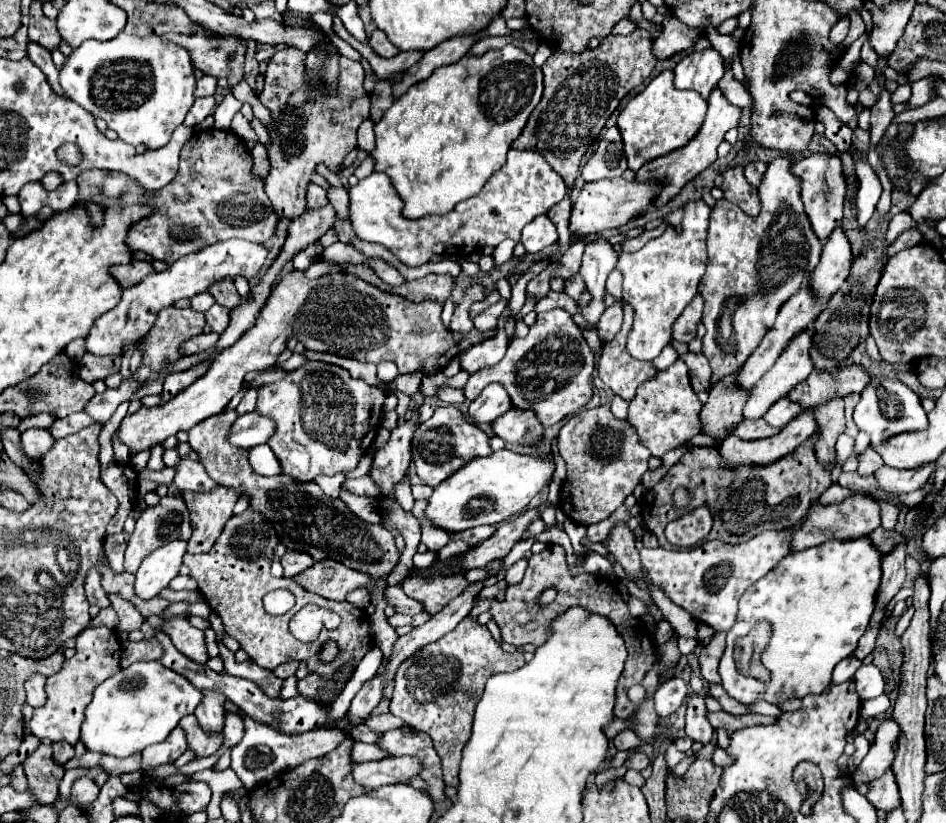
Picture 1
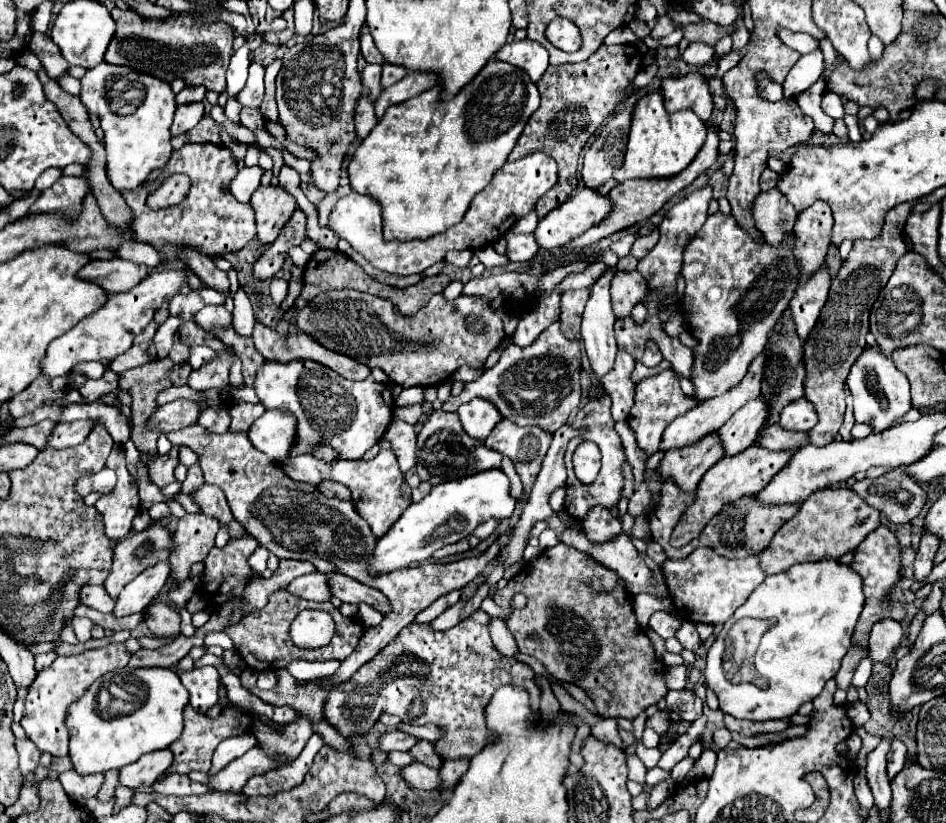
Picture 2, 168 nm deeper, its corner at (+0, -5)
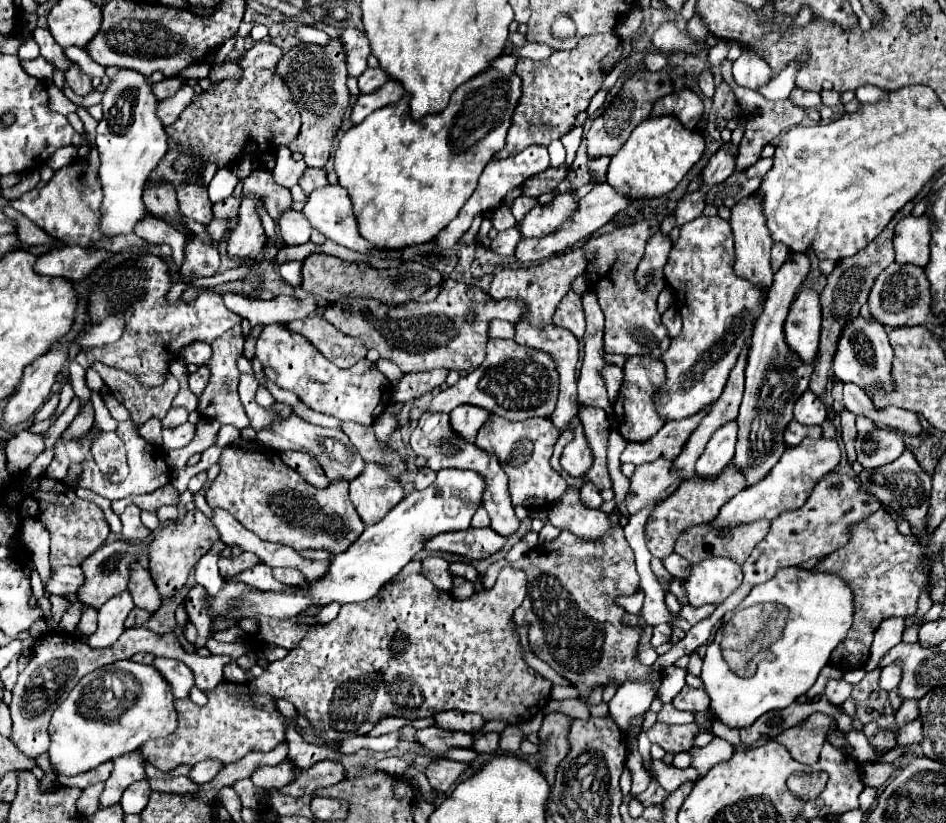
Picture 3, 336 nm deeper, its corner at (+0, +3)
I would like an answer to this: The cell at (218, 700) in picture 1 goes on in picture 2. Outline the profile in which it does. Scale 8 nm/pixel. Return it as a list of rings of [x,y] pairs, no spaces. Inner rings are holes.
[[[201,667],[179,673],[181,683],[189,691],[189,705],[197,713],[209,711],[219,701],[219,673],[215,667]]]

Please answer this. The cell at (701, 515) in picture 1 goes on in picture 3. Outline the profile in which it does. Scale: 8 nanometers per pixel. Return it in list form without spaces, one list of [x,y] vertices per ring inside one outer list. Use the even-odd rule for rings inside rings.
[[[729,465],[719,475],[719,479],[699,479],[699,477],[695,477],[691,481],[683,481],[671,497],[667,497],[665,501],[661,501],[655,507],[655,511],[651,513],[651,519],[647,519],[647,547],[653,553],[653,557],[665,559],[667,555],[671,555],[679,533],[683,533],[683,531],[687,531],[689,527],[695,527],[695,525],[711,523],[711,519],[717,517],[719,509],[731,497],[735,497],[743,489],[743,485],[745,485],[745,479],[743,479],[743,475],[739,475],[739,471],[733,465]]]

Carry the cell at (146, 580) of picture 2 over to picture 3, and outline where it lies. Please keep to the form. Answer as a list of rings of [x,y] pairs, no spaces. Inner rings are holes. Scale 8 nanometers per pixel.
[[[123,591],[121,595],[115,595],[113,599],[109,599],[97,613],[97,631],[93,635],[87,637],[87,645],[95,647],[95,649],[105,649],[111,647],[119,635],[125,631],[123,623],[125,617],[129,615],[129,611],[135,607],[129,591]]]

